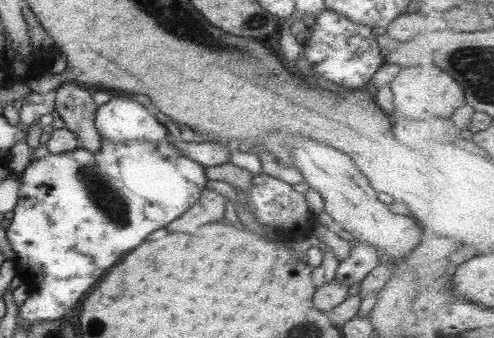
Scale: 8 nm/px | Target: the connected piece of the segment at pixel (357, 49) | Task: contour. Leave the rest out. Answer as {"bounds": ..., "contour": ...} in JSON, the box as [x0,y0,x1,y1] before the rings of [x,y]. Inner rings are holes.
{"bounds":[303,8,385,89],"contour":[[[325,8],[316,16],[311,30],[312,35],[308,37],[303,52],[308,64],[313,64],[313,70],[319,76],[346,89],[364,88],[366,82],[370,82],[370,78],[385,63],[378,41],[372,34],[372,27],[368,25],[358,24],[332,9]]]}

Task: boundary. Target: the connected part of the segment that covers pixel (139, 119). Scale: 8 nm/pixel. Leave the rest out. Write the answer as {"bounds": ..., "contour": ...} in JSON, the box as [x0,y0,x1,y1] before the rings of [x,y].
{"bounds":[95,96,168,142],"contour":[[[135,96],[113,97],[96,110],[95,126],[103,140],[112,142],[128,142],[128,140],[144,140],[156,142],[168,139],[167,127],[160,123],[155,116],[148,113],[146,107],[139,103]]]}

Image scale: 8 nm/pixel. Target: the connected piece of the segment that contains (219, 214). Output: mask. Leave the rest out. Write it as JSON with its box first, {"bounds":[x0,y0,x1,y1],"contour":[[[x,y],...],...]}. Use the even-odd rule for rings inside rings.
{"bounds":[168,189,226,232],"contour":[[[202,189],[200,200],[189,208],[180,218],[168,224],[170,232],[198,232],[203,224],[225,220],[226,197],[213,189]]]}

